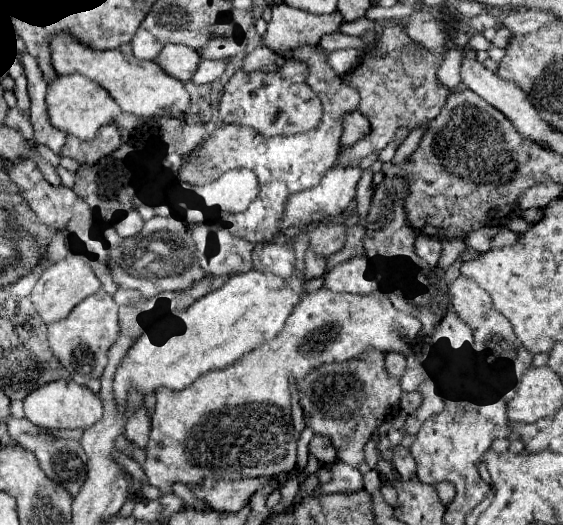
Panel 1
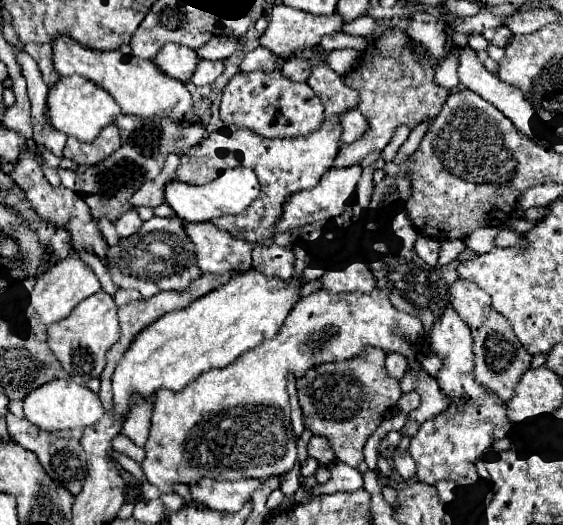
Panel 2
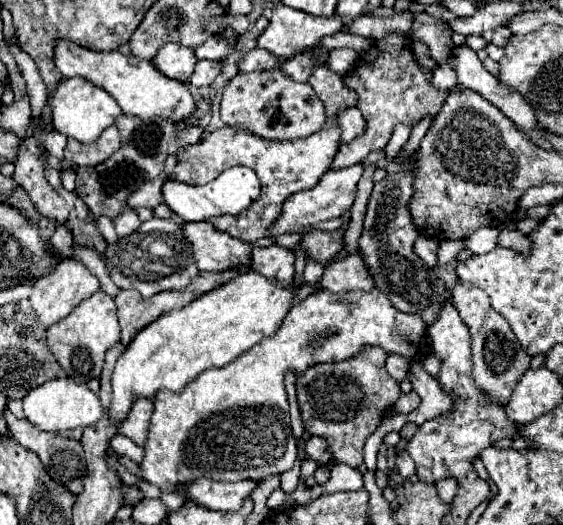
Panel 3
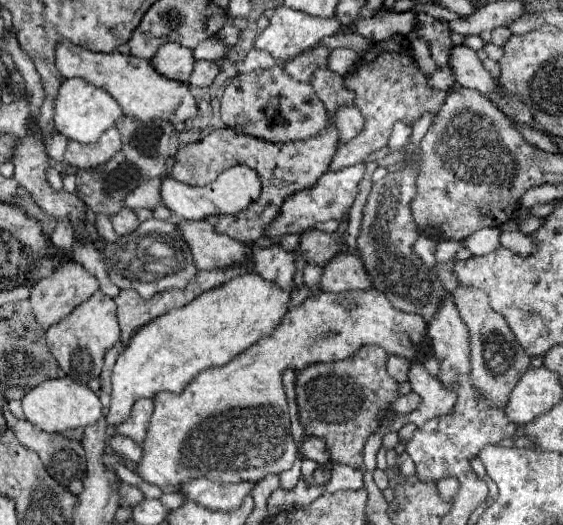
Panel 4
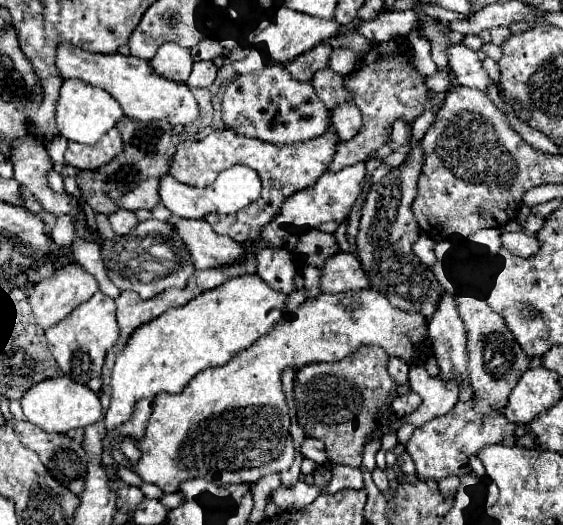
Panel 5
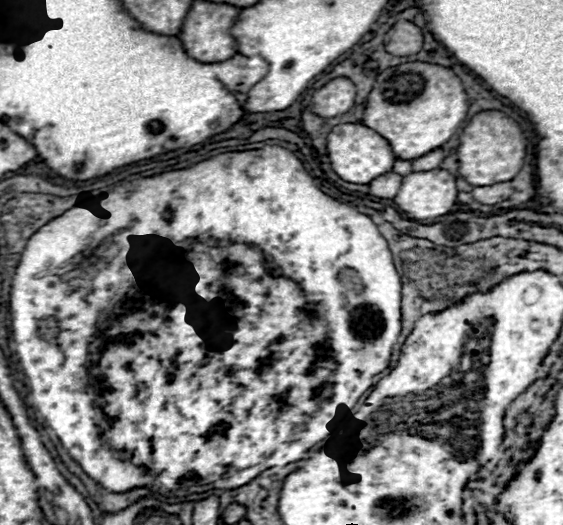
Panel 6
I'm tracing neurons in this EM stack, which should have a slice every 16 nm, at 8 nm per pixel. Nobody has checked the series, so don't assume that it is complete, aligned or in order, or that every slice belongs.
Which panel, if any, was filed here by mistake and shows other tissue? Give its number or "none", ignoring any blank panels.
6

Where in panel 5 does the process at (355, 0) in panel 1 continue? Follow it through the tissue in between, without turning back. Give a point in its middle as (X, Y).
(351, 2)

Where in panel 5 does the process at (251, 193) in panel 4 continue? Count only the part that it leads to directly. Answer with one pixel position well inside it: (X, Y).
(237, 187)

